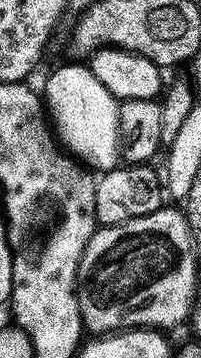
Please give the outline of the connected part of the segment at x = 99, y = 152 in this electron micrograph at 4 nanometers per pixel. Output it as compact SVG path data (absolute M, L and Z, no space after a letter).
M87 65L58 67L49 76L44 90L42 89L42 98L46 103L51 125L54 127L55 137L69 155L75 156L85 167L96 172L116 169L122 152L120 143L118 144L120 130L120 114L116 111L118 102L92 75Z

